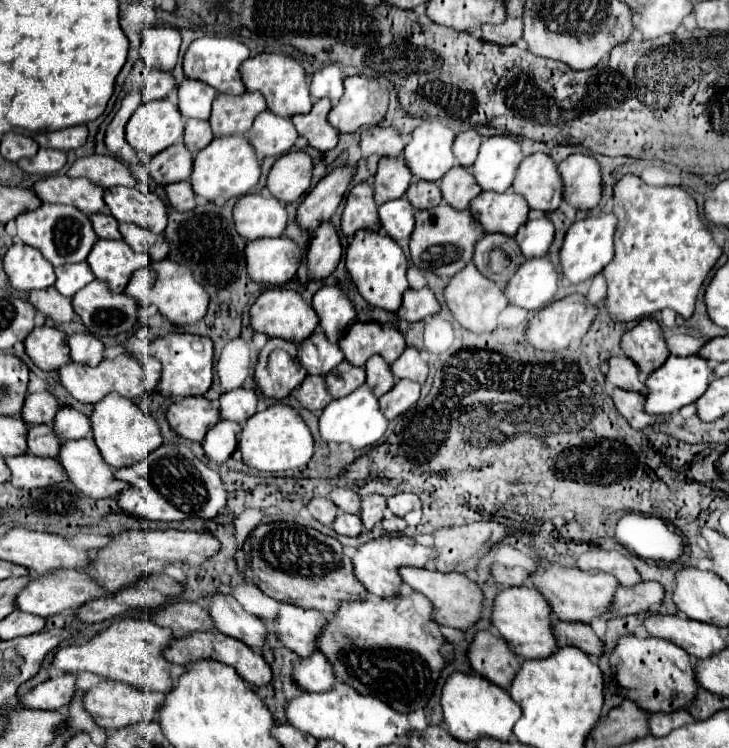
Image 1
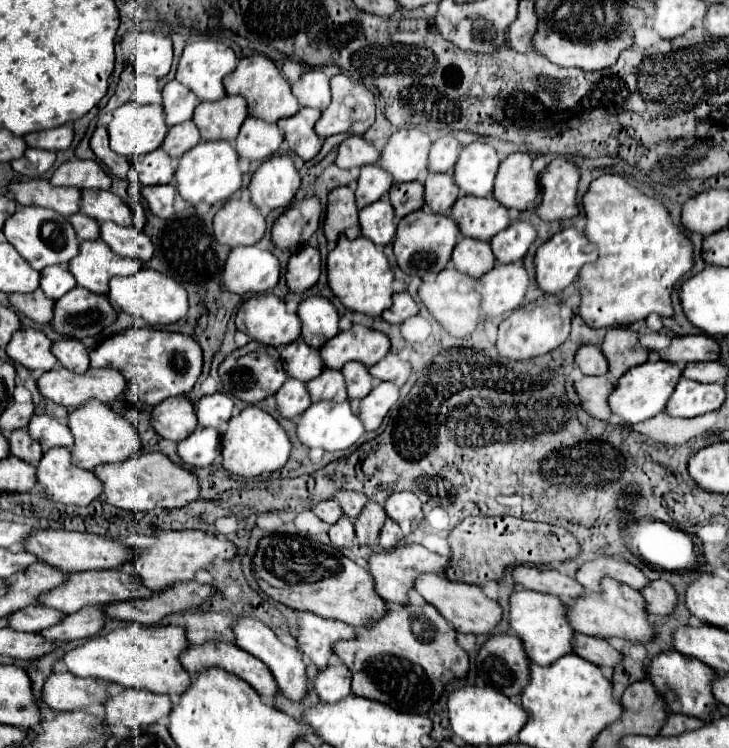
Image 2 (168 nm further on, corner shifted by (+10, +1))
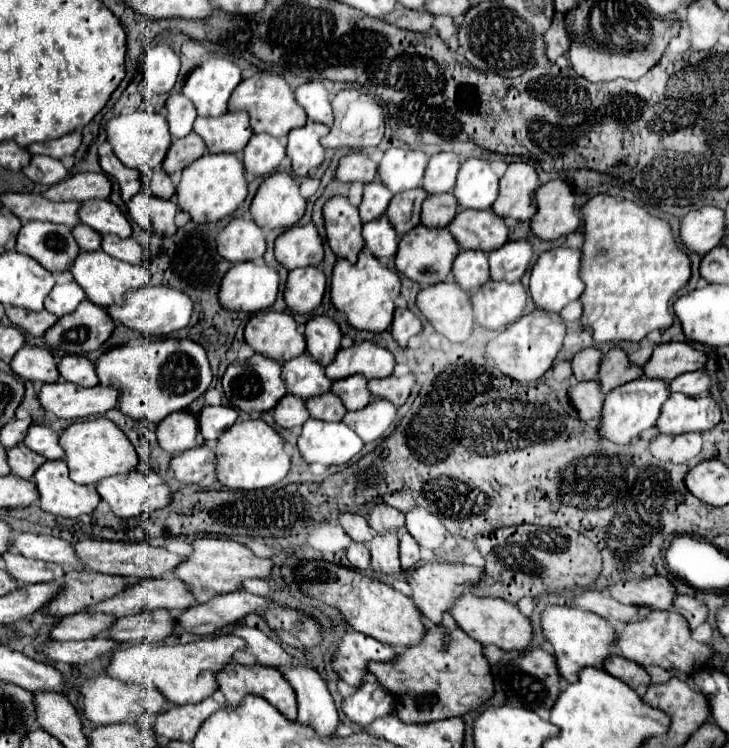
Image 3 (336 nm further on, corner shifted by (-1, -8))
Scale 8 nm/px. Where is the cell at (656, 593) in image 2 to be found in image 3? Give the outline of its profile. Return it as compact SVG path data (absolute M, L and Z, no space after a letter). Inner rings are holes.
M677 594L675 596L673 610L677 610L679 614L683 614L687 618L691 630L701 626L707 620L707 616L709 616L709 610L707 610L707 606L703 602L699 602L697 598L685 596L685 594Z

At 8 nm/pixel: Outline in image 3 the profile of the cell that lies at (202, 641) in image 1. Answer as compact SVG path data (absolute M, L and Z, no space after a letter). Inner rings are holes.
M227 664L219 674L217 674L217 682L219 682L219 690L225 694L227 704L229 706L239 706L243 704L243 698L249 694L261 696L265 698L269 704L273 704L283 716L287 716L289 720L297 720L297 700L295 700L295 690L287 684L287 680L283 680L283 674L275 668L267 668L267 666L241 666L241 664Z

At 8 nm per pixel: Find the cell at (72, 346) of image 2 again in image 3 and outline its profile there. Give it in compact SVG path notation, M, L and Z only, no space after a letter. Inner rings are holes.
M63 356L61 362L57 364L57 370L67 382L73 382L79 386L97 386L99 384L95 366L85 356Z

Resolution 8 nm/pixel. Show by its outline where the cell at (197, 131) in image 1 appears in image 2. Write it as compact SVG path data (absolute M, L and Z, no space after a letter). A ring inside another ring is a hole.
M184 121L180 125L170 127L162 147L168 151L170 157L178 159L180 155L184 155L186 151L190 151L194 145L198 145L202 141L198 127L194 125L194 121Z

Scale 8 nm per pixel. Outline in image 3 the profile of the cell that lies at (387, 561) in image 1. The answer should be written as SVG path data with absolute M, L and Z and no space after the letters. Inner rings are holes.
M425 564L419 566L415 570L409 570L407 574L407 582L413 588L413 602L417 604L417 608L421 610L421 614L425 618L429 618L435 624L441 624L443 614L451 610L451 604L463 596L463 590L467 590L469 586L477 584L483 576L483 568L475 568L475 566L463 566L463 564Z

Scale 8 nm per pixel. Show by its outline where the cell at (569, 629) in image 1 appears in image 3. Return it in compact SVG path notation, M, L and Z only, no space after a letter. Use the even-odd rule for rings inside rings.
M613 654L613 656L607 658L605 670L611 676L625 682L627 686L631 686L631 688L637 688L641 684L645 684L645 686L651 684L651 676L645 672L645 668L641 664L637 664L633 660L627 660L627 658L619 656L619 654Z

